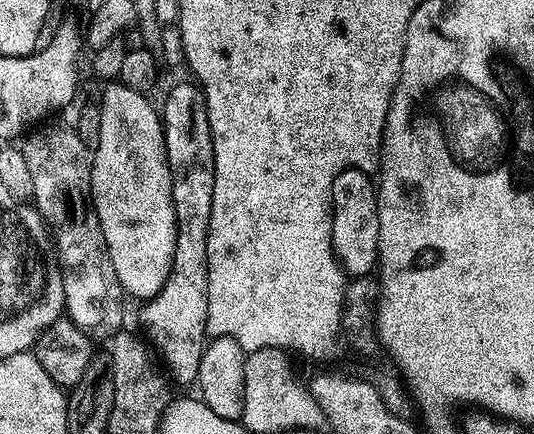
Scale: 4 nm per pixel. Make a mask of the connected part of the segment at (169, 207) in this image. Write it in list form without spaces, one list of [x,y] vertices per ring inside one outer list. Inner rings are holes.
[[[119,79],[108,82],[101,93],[99,108],[99,143],[92,150],[90,167],[90,191],[92,207],[98,215],[103,238],[110,252],[111,263],[124,292],[131,298],[154,297],[167,283],[177,234],[177,216],[171,195],[171,175],[169,160],[165,154],[165,128],[161,125],[158,106],[149,102],[150,98],[139,91],[131,91]]]

